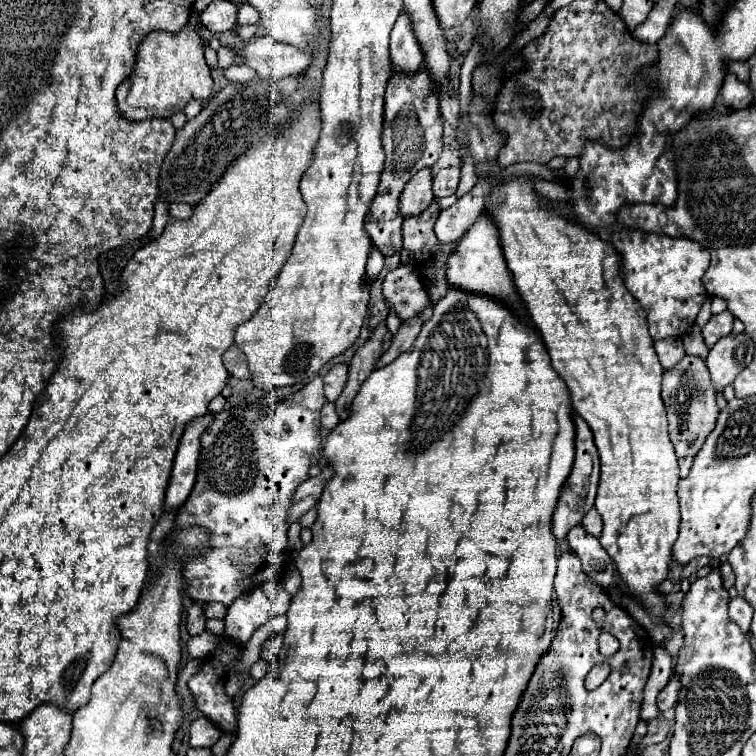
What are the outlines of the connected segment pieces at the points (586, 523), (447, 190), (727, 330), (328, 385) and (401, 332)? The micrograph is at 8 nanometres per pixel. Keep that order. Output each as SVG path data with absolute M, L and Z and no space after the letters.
M593 508L593 510L589 510L589 512L585 514L585 518L583 518L581 526L583 526L591 536L599 538L599 536L601 536L601 530L603 530L603 522L601 522L599 512L597 512L595 508Z
M443 168L433 176L433 194L435 198L445 198L455 194L459 184L459 168Z
M725 310L725 312L717 314L717 316L711 316L707 326L703 328L705 344L711 348L719 338L731 334L733 332L733 322L735 322L735 316L731 316L729 310Z
M337 364L333 366L325 376L325 398L327 402L335 402L339 398L339 394L343 392L345 380L347 380L347 366L345 364Z
M411 318L411 320L403 322L401 328L397 330L397 334L393 336L393 342L391 342L389 350L379 358L379 361L376 364L376 369L391 364L401 352L409 350L409 348L413 346L415 336L419 334L419 330L421 330L421 320L419 320L419 318Z

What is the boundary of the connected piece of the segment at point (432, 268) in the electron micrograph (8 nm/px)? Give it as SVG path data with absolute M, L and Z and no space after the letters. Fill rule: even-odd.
M431 204L425 212L421 212L419 216L411 216L403 222L403 248L413 252L415 254L415 268L427 288L427 294L429 298L433 300L439 300L441 296L445 296L447 292L447 280L445 280L445 262L449 258L449 254L453 252L455 244L441 244L437 238L435 238L435 232L433 232L433 226L435 226L435 220L439 216L439 208L435 204Z

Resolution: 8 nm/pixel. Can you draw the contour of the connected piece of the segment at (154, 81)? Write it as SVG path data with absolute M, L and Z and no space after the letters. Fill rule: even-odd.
M185 26L179 34L151 32L137 52L137 66L133 76L117 90L117 106L125 120L143 122L149 118L171 118L191 100L207 102L213 96L213 78L203 58L201 36L197 30Z

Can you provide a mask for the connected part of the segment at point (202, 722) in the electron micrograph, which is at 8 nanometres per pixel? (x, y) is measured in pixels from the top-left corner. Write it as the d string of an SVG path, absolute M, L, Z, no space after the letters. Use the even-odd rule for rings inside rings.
M195 718L191 722L191 730L189 730L189 744L193 748L211 748L221 736L221 730L211 724L211 720L207 718Z

